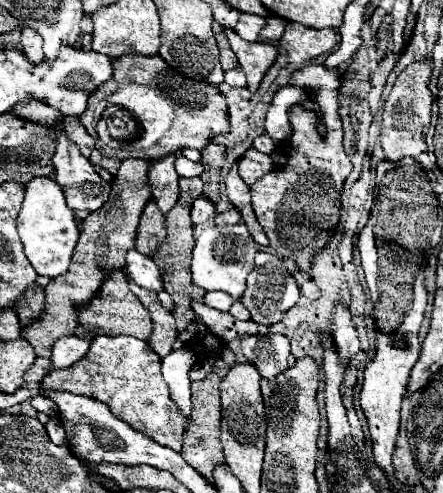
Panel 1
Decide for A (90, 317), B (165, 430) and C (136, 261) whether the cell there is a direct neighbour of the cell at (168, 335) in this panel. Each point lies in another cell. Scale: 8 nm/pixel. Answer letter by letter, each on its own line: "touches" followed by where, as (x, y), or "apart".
A: touches (139, 301)
B: touches (152, 349)
C: touches (137, 283)

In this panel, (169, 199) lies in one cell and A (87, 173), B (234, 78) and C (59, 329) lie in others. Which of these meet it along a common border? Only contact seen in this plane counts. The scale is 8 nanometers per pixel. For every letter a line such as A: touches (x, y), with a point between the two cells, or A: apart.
A: apart
B: apart
C: touches (147, 180)

